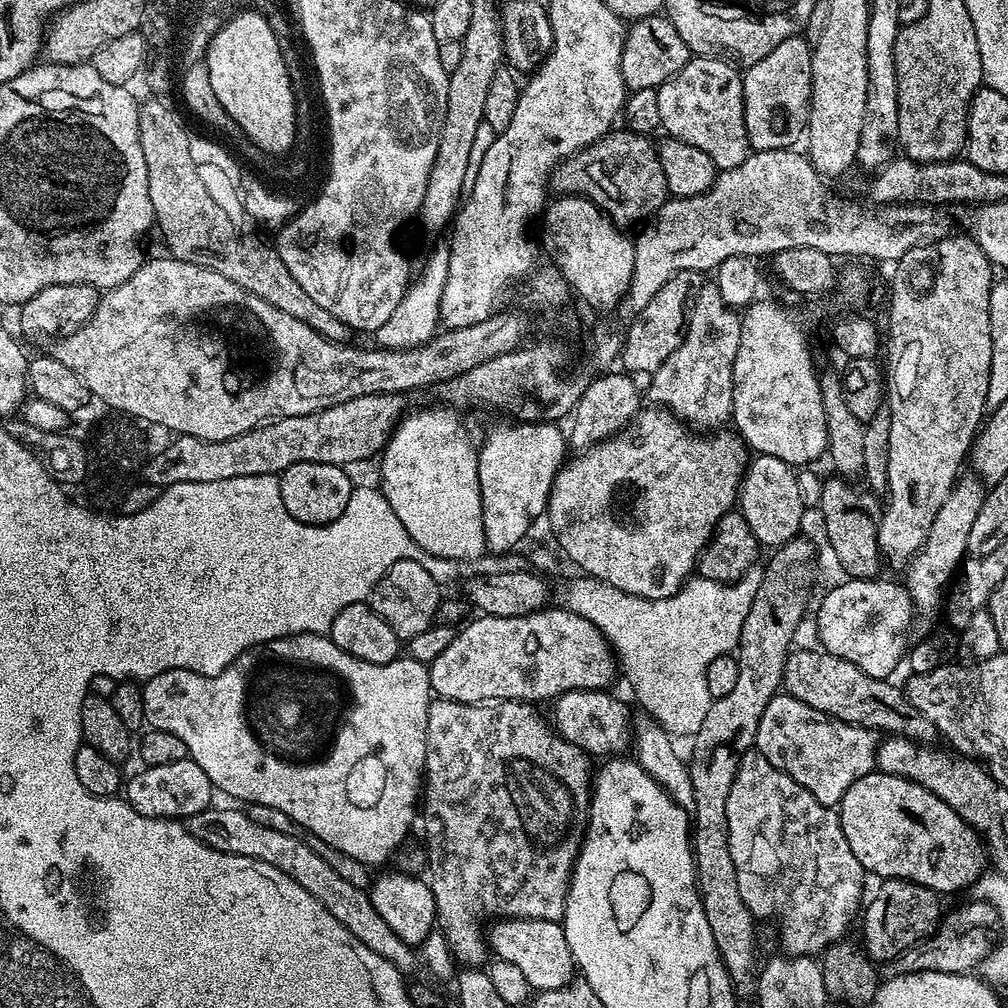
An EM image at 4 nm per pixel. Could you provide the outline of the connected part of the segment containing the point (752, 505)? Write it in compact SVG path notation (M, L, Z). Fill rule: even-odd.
M755 455L745 467L744 477L741 480L738 493L738 510L746 518L747 524L754 531L756 540L763 547L776 548L781 544L785 544L787 540L793 540L801 531L800 523L803 522L804 515L806 515L793 465L782 462L782 458L774 458L773 455Z

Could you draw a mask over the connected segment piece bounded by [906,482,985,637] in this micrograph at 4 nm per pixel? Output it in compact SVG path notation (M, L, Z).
M963 482L957 483L946 502L942 502L942 510L934 514L934 523L930 525L930 534L926 542L917 550L907 565L908 580L906 587L912 599L914 613L914 632L917 637L927 636L933 631L936 615L941 615L946 604L946 593L959 573L960 565L966 559L968 547L966 538L970 538L970 526L974 526L974 518L978 518L978 510L982 506L985 493L968 492Z

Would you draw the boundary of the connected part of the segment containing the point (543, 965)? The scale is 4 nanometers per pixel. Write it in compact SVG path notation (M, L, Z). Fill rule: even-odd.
M500 918L487 929L486 939L495 959L514 962L514 966L519 966L526 982L537 993L573 983L574 961L570 942L566 942L563 923L554 920Z

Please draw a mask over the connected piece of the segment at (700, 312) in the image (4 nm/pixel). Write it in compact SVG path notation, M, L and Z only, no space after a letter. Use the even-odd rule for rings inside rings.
M703 283L693 297L678 350L651 373L649 401L667 408L698 430L725 425L732 415L733 364L740 340L740 316L725 302L715 283Z

